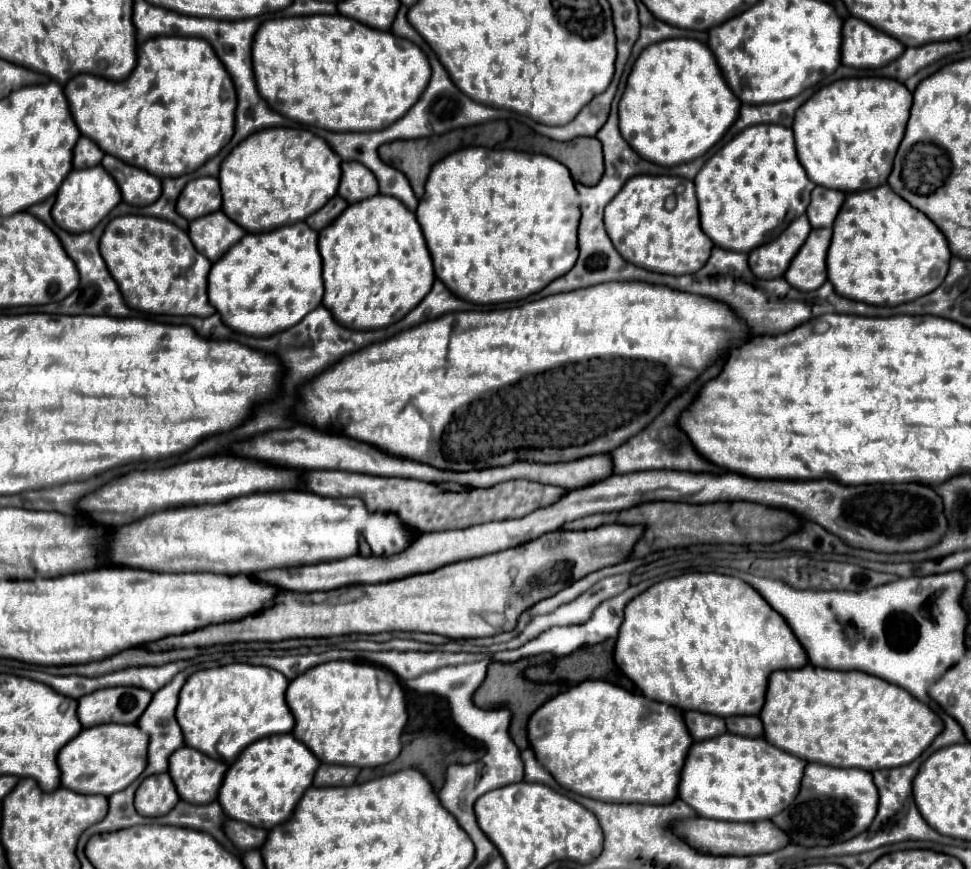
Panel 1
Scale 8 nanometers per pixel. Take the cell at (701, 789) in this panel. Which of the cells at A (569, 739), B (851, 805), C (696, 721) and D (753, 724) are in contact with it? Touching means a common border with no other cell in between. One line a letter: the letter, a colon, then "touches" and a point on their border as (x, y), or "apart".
A: touches (681, 769)
B: touches (795, 795)
C: touches (709, 738)
D: touches (744, 735)

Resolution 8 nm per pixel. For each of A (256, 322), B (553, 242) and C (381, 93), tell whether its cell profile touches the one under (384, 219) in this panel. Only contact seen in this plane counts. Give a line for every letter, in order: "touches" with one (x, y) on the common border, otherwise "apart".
A: touches (321, 267)
B: touches (425, 243)
C: apart

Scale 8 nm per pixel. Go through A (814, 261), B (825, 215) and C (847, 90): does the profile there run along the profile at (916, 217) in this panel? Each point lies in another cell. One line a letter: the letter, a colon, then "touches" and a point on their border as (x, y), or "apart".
A: touches (826, 254)
B: touches (838, 210)
C: touches (867, 189)

